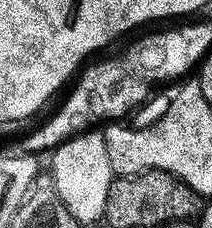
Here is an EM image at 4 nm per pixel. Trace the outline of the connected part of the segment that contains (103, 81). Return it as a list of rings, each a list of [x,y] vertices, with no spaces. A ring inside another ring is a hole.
[[[102,61],[99,67],[85,71],[81,72],[77,80],[78,88],[71,93],[70,100],[63,105],[62,111],[56,112],[35,135],[27,137],[25,147],[27,152],[47,151],[50,153],[74,136],[97,128],[107,121],[125,120],[127,118],[125,115],[129,116],[147,98],[147,95],[142,92],[142,83],[138,83],[138,79],[134,79],[134,75],[126,71],[126,67],[112,67],[108,61]]]

